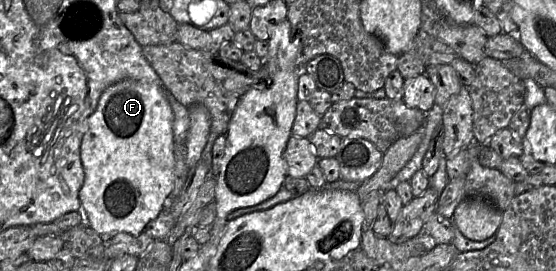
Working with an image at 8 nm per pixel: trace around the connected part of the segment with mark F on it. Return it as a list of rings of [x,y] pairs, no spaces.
[[[125,79],[102,92],[81,141],[84,181],[78,194],[85,223],[100,236],[105,238],[120,232],[137,236],[163,209],[164,200],[174,188],[173,120],[173,110],[160,84]]]

